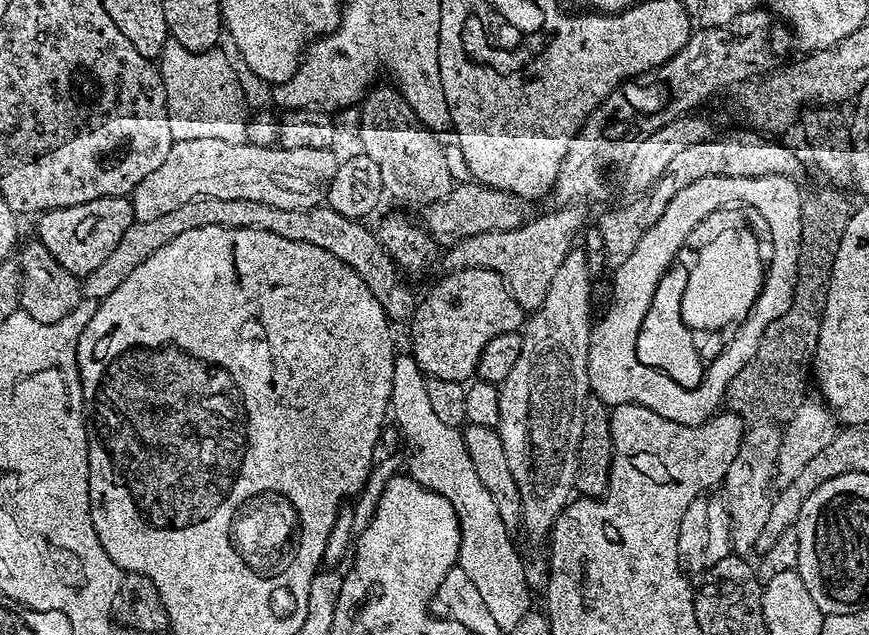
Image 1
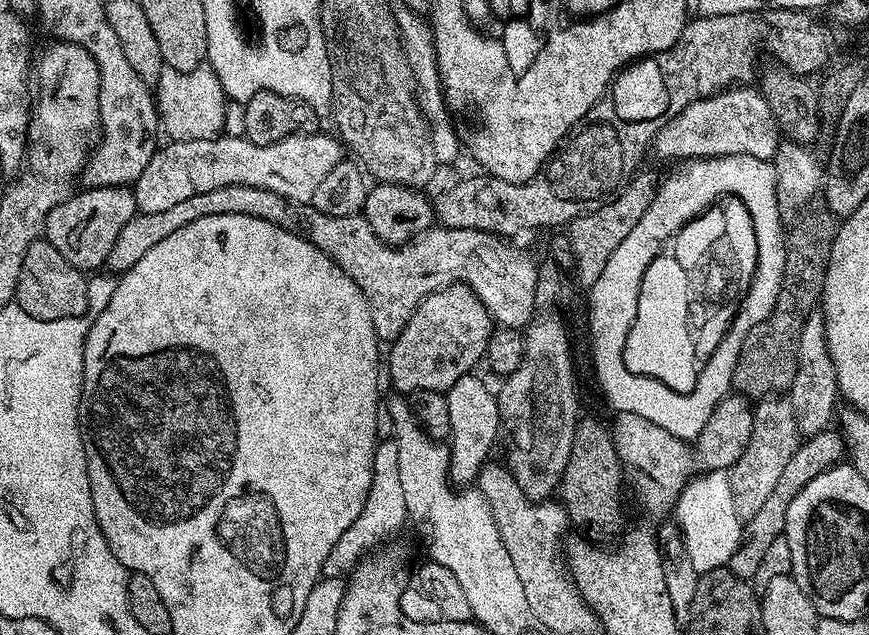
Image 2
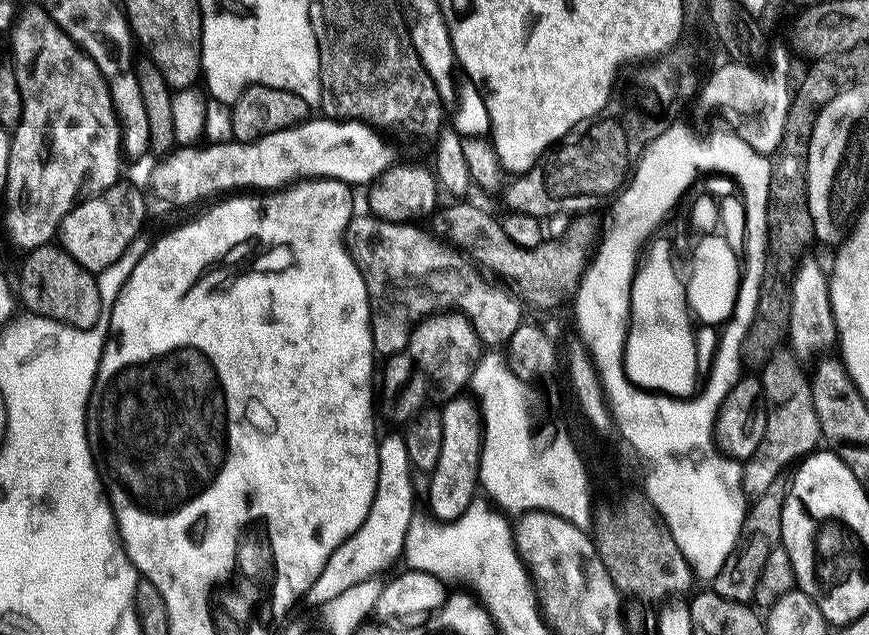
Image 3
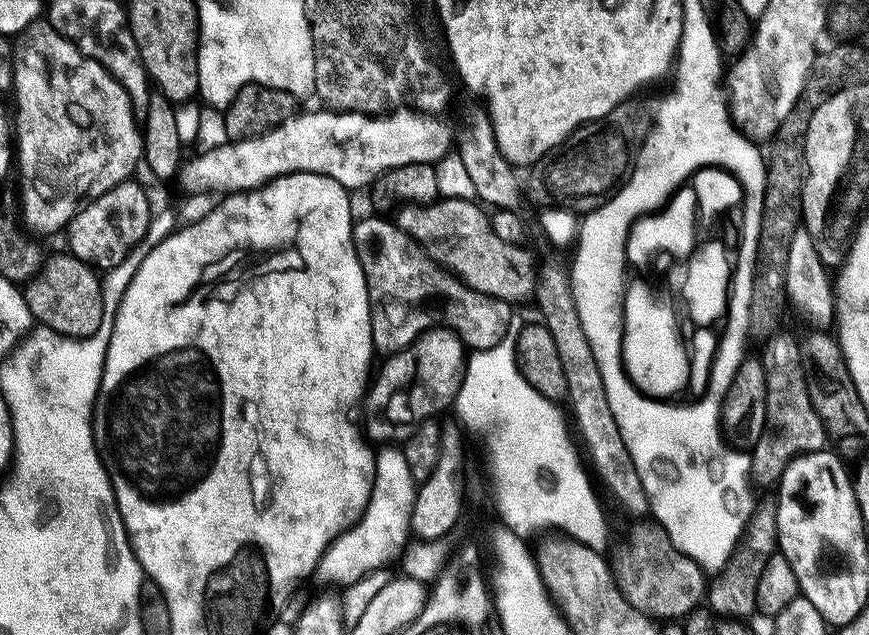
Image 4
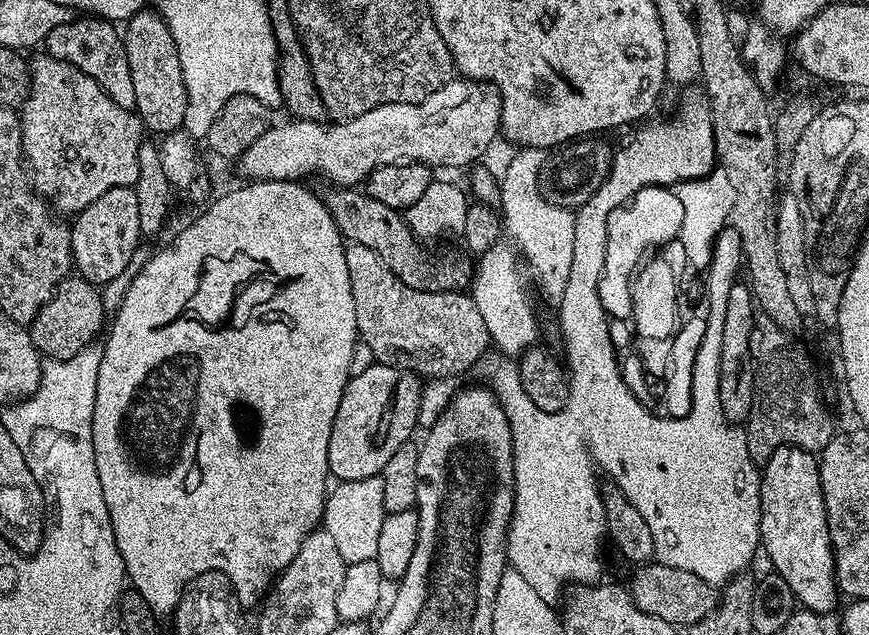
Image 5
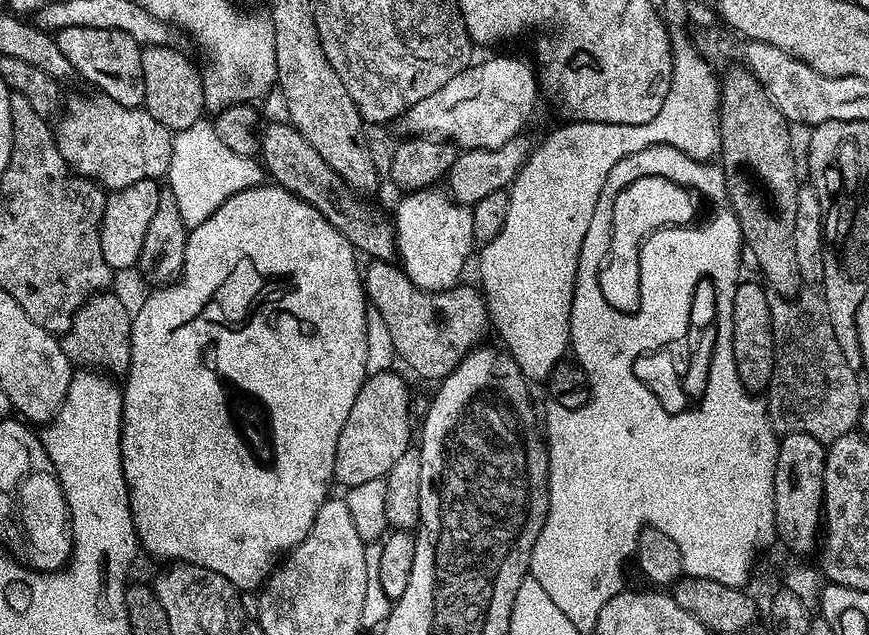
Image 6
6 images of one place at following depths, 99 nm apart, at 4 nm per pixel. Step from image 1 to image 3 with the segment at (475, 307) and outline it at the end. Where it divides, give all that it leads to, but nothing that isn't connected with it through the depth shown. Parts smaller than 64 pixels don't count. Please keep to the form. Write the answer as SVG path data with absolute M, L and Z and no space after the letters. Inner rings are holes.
M446 310L425 317L413 327L406 351L415 369L426 377L429 387L440 390L444 398L451 398L469 383L482 356L482 345L470 319L459 311Z

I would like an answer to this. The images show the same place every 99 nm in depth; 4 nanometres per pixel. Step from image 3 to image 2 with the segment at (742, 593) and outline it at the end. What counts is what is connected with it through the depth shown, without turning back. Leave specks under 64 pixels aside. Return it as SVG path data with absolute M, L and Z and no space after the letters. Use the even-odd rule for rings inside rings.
M836 430L816 432L796 447L796 453L790 458L790 462L786 462L786 470L782 470L782 478L778 478L774 491L766 497L766 503L758 509L758 514L754 514L754 518L750 518L743 525L738 550L726 565L735 576L747 581L756 577L758 565L770 551L770 546L779 536L784 535L786 510L790 510L790 502L796 497L798 490L802 490L806 482L818 478L818 474L822 474L828 468L835 468L845 456L844 438Z

